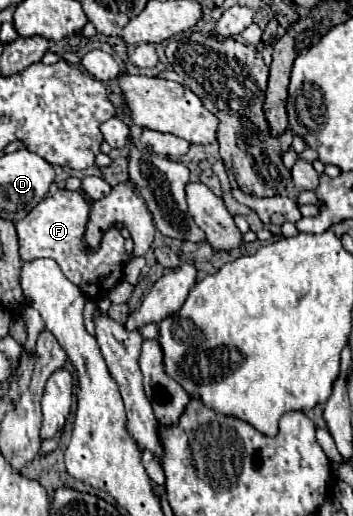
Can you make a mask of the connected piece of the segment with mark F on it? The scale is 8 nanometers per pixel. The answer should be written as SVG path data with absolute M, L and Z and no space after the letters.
M58 190L52 196L46 196L38 202L26 218L16 224L18 242L20 242L20 256L24 262L32 262L36 258L52 258L58 262L64 276L76 284L88 300L100 300L110 294L124 278L124 268L130 262L130 254L124 248L124 238L118 228L110 228L104 234L104 242L96 252L90 252L84 244L84 230L88 224L88 210L90 204L82 192L68 192Z

